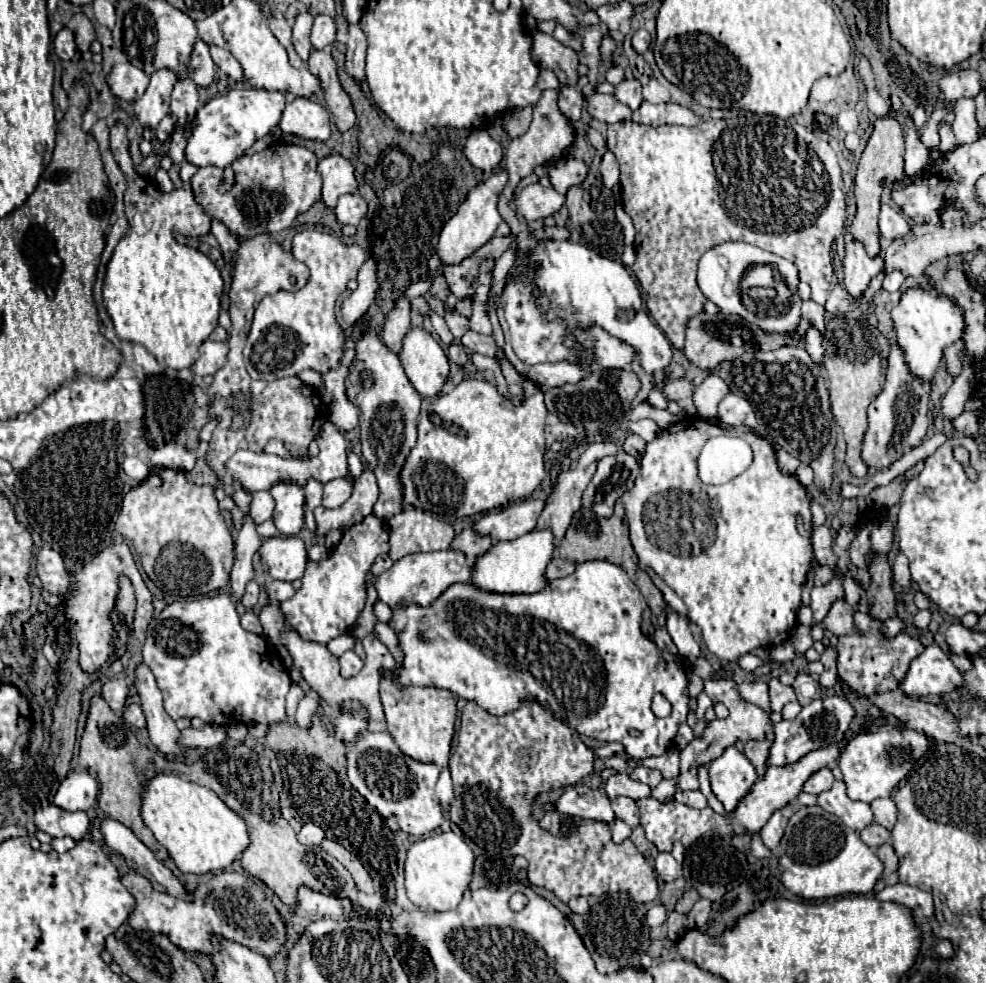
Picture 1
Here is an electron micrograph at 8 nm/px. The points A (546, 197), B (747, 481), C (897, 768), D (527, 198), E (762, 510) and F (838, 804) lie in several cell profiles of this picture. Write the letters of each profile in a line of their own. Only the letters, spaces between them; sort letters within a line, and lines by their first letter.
A D
B E
C
F

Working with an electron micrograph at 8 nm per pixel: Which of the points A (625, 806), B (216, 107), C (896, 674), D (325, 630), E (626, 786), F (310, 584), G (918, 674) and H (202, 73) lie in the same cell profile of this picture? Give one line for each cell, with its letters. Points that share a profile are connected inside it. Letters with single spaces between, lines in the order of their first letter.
A
B
C
D F
E
G
H

